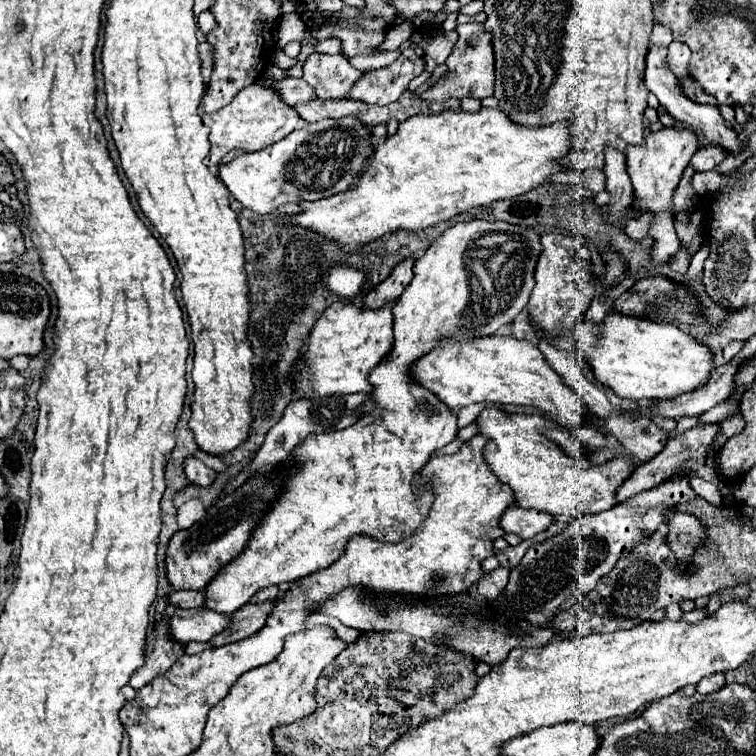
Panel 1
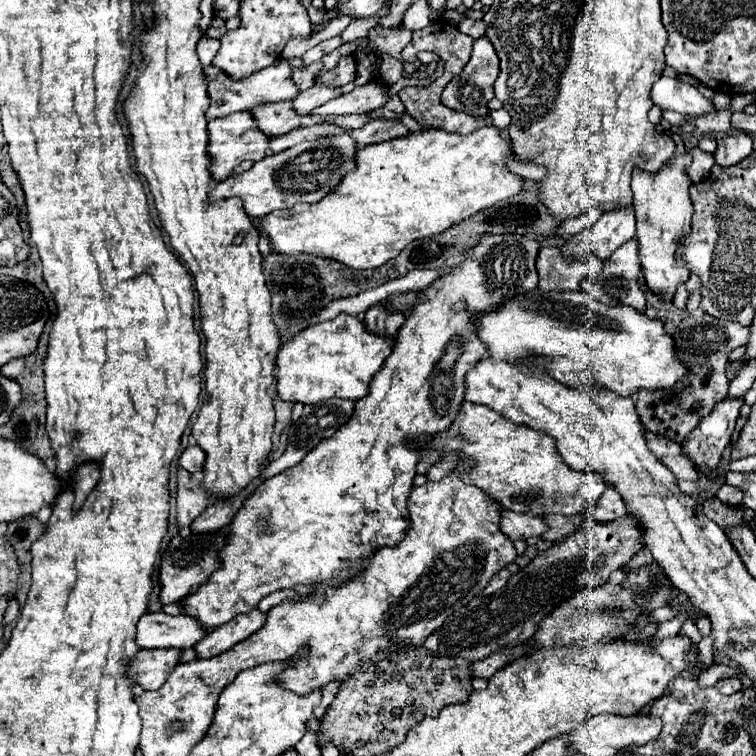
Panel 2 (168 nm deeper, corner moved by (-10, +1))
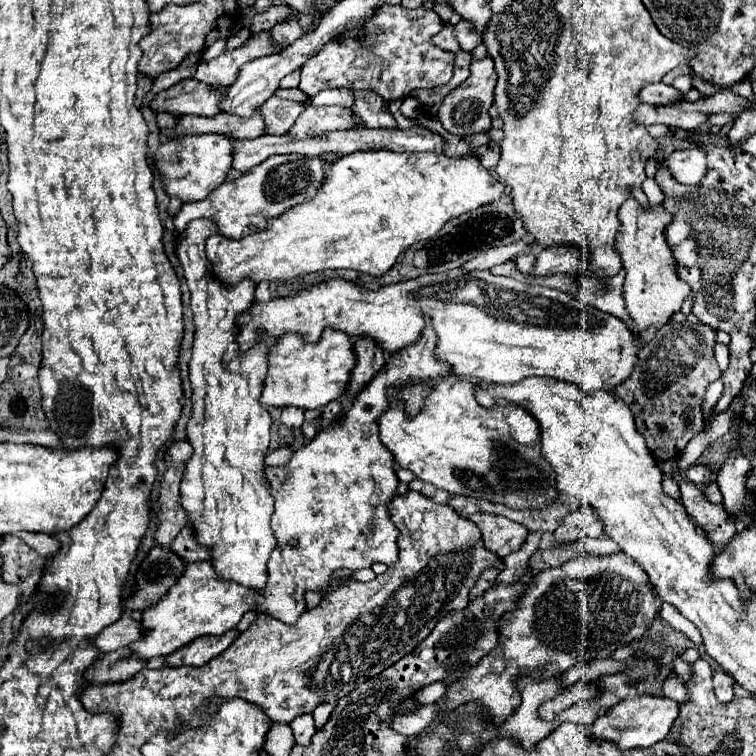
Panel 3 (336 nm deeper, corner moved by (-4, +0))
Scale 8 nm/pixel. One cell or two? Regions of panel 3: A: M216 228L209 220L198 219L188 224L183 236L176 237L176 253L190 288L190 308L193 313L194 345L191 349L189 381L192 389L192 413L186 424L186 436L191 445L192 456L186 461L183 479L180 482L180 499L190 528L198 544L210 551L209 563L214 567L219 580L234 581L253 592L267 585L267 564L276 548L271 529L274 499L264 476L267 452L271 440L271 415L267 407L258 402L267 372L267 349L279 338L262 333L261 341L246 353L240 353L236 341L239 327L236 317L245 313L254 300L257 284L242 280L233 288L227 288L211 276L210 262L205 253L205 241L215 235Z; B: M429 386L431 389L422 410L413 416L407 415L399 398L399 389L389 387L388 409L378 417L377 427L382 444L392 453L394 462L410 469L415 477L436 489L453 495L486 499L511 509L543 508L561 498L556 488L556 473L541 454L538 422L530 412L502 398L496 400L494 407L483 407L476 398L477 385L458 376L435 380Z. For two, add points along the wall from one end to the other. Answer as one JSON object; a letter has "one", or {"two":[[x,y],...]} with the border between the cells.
{"A":"one","B":"one"}

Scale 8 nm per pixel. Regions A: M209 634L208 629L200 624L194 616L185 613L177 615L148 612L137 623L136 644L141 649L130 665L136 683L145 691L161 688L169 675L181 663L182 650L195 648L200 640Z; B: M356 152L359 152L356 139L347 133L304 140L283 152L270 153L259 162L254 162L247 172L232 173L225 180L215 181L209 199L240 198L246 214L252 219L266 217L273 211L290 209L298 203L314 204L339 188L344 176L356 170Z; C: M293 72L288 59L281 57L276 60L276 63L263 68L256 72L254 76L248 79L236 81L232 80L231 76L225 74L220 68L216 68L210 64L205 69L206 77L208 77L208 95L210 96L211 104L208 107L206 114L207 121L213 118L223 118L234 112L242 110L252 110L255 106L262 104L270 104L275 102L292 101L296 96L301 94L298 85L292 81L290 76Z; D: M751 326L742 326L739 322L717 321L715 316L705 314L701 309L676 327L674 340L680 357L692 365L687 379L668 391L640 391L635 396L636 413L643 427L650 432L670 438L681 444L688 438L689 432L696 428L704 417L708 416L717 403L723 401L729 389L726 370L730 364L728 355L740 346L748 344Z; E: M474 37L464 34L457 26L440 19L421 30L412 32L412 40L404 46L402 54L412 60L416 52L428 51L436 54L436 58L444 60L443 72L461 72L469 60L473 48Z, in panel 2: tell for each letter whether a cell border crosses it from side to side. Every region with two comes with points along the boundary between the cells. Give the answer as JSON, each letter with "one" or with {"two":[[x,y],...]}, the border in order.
{"A":{"two":[[141,650],[152,647],[175,647],[181,650]]},"B":"one","C":"one","D":"one","E":"one"}

